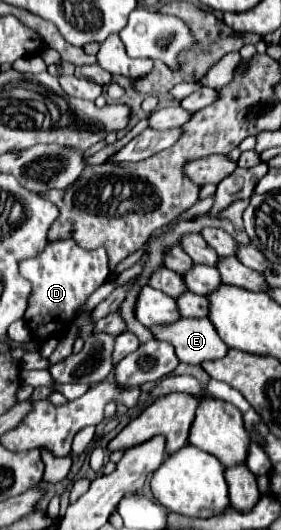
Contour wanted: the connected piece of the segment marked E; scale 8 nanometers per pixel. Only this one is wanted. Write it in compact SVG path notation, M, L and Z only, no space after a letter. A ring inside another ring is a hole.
M181 318L175 324L153 326L151 330L153 330L153 336L157 340L165 340L165 342L173 344L177 358L181 362L185 362L185 364L203 364L203 362L209 362L209 360L219 360L219 358L223 358L229 352L229 346L225 346L225 342L219 338L217 330L209 322L209 318L203 318L203 320Z

